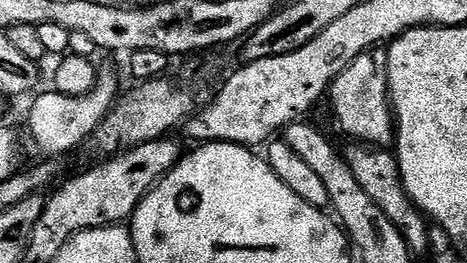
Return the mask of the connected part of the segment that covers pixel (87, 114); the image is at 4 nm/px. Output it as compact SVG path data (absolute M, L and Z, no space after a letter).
M101 71L97 75L96 85L81 96L64 96L55 90L42 92L35 97L37 100L32 104L32 122L36 126L36 136L48 144L53 144L58 151L68 152L71 148L78 147L87 136L89 139L101 122L107 120L108 113L121 95L122 87L120 88L114 73Z

